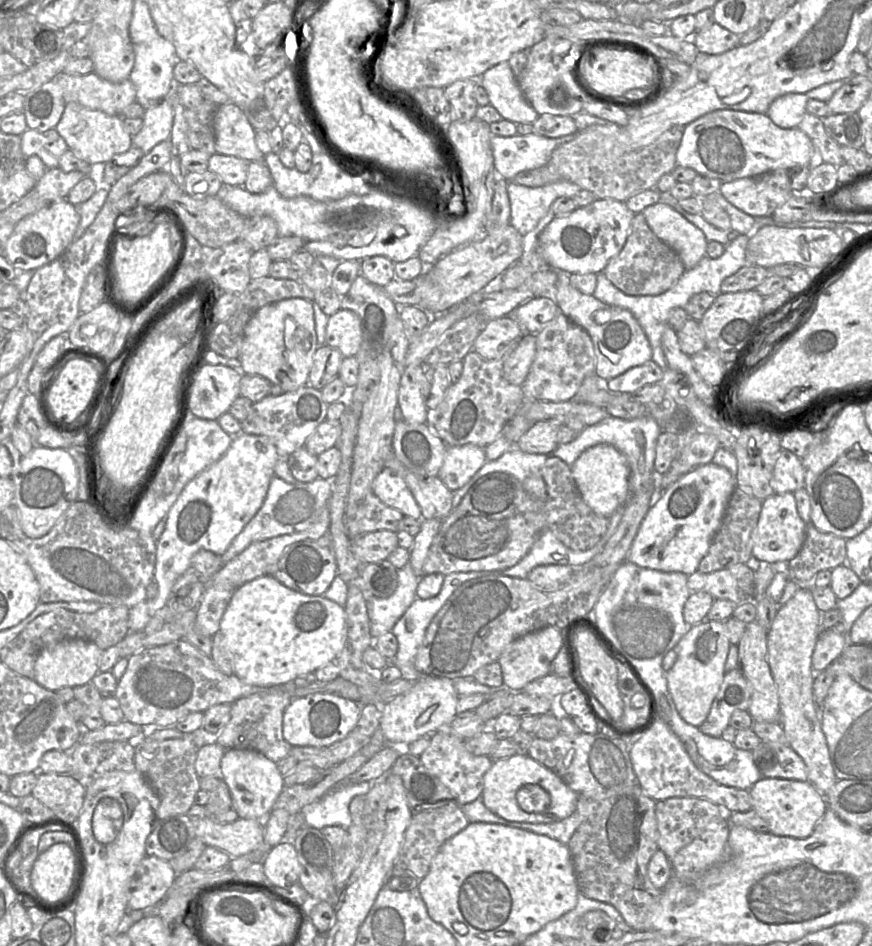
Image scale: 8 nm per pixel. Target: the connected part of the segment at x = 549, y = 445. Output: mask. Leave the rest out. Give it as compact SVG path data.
M538 421L532 423L521 436L516 448L532 454L547 454L558 447L557 435L559 426L551 421Z

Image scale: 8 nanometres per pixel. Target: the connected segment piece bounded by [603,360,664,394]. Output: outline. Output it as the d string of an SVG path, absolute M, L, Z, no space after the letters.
M650 360L643 365L633 367L621 375L603 382L608 391L633 394L644 385L661 383L663 375L664 370Z

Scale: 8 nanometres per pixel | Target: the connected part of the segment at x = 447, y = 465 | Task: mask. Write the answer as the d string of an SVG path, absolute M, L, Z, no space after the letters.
M473 444L447 446L437 476L452 492L458 490L487 462L484 448Z

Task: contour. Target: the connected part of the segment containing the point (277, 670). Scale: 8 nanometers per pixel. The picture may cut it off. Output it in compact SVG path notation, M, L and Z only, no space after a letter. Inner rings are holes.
M264 575L234 590L219 632L225 639L234 674L242 682L256 686L285 684L335 662L344 645L345 609L324 596L305 595L287 588L272 575Z

